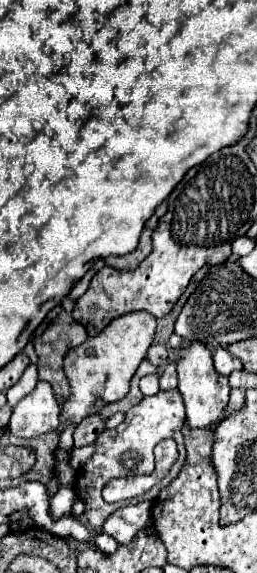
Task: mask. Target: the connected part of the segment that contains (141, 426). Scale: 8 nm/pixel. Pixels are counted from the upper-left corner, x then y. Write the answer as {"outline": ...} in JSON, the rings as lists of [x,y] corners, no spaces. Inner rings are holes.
{"outline":[[[169,390],[169,392],[157,392],[155,396],[145,396],[137,406],[133,406],[125,420],[113,428],[113,430],[105,430],[97,442],[95,442],[95,452],[93,456],[81,466],[79,470],[79,480],[77,480],[77,490],[83,490],[85,492],[85,516],[89,520],[89,524],[93,528],[101,528],[103,522],[107,520],[107,516],[115,510],[119,510],[121,506],[125,504],[135,504],[135,502],[141,502],[141,500],[149,500],[153,502],[159,494],[159,490],[163,486],[167,486],[181,470],[183,462],[185,462],[185,446],[183,446],[183,434],[181,434],[181,428],[183,428],[183,422],[185,422],[185,410],[183,410],[183,400],[181,400],[181,394],[179,390]],[[165,438],[173,438],[177,442],[177,448],[179,448],[179,458],[177,462],[171,466],[169,474],[155,486],[151,488],[149,492],[145,492],[143,496],[139,498],[133,498],[133,500],[127,500],[127,502],[121,502],[121,504],[107,504],[103,498],[101,498],[101,490],[103,486],[111,480],[111,478],[123,478],[123,476],[133,476],[133,474],[151,474],[155,470],[155,458],[153,458],[153,448],[157,446],[157,442],[165,440]]]}

